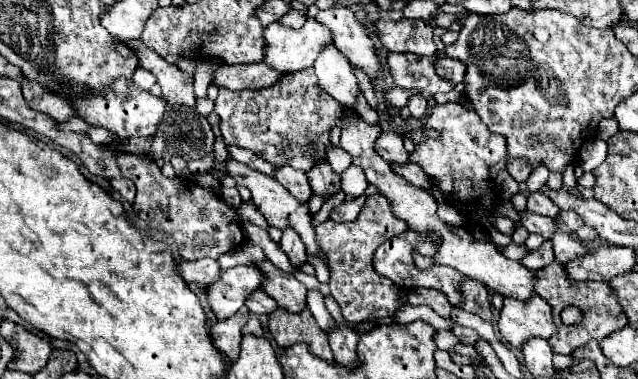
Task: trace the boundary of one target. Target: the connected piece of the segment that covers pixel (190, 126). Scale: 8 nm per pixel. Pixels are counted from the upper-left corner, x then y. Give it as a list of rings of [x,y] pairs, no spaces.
[[[126,41],[126,45],[130,49],[134,49],[134,55],[138,57],[140,67],[154,73],[154,77],[158,79],[158,85],[162,87],[162,97],[166,101],[166,111],[164,111],[164,117],[160,121],[160,129],[156,129],[156,133],[152,137],[152,145],[150,145],[148,155],[152,159],[160,159],[164,153],[170,153],[170,155],[178,155],[186,161],[200,159],[200,157],[208,155],[214,147],[214,133],[210,129],[208,119],[202,117],[202,121],[200,121],[200,115],[196,111],[192,77],[178,71],[174,65],[170,65],[166,59],[162,59],[156,51],[146,47],[142,41]]]

